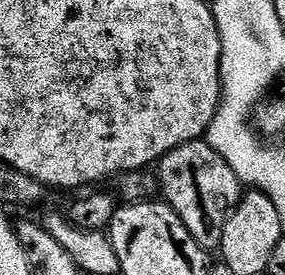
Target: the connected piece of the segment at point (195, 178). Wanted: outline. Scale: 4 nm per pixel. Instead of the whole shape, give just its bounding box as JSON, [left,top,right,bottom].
[158,137,242,253]

